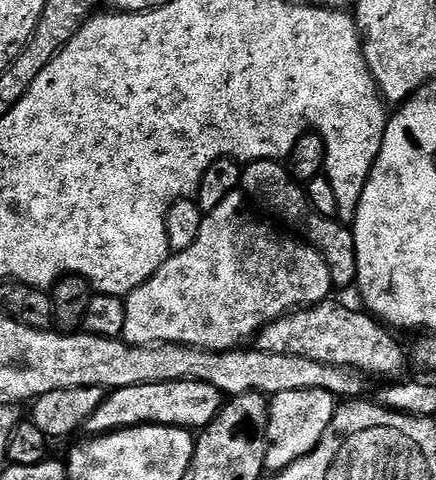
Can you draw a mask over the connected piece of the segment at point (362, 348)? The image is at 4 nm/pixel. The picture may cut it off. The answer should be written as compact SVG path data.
M326 300L313 304L309 308L296 308L295 311L277 318L273 323L267 324L254 337L254 347L260 352L269 354L293 354L297 358L311 358L313 362L325 365L336 365L338 368L350 368L369 376L391 376L397 373L405 362L405 354L400 344L393 338L394 333L366 311L353 310L343 304Z

